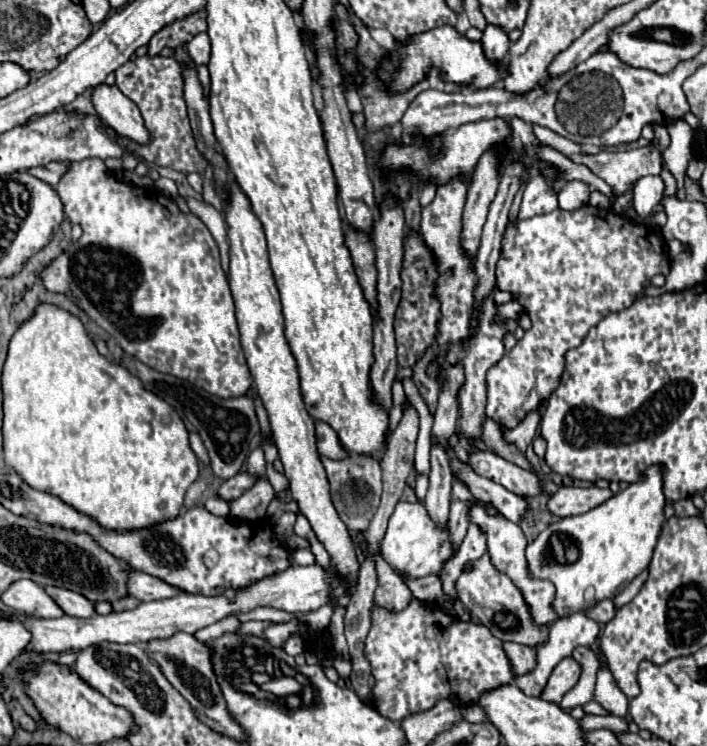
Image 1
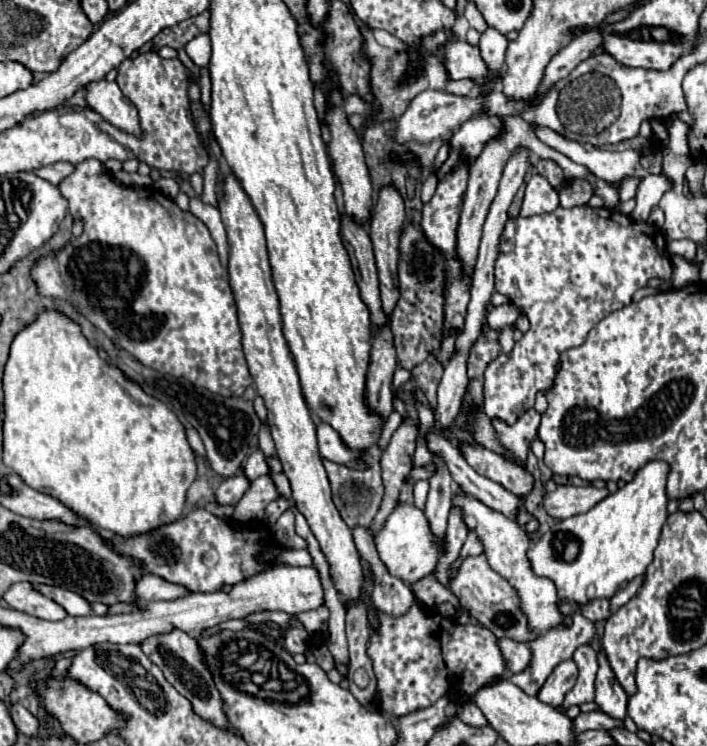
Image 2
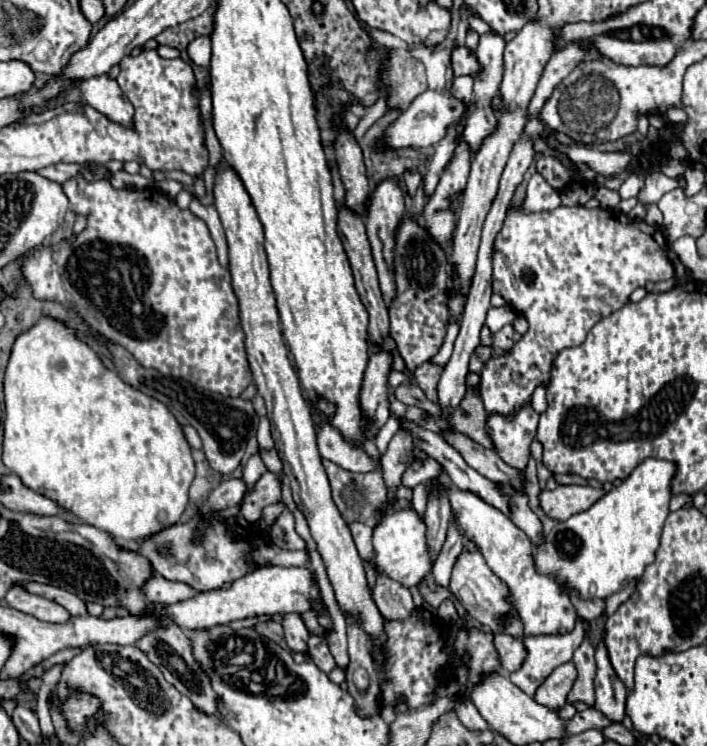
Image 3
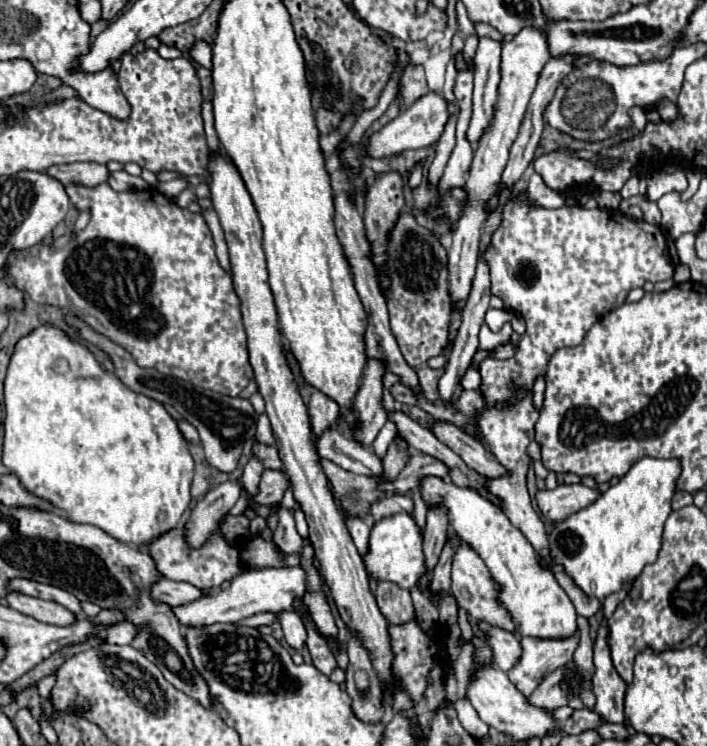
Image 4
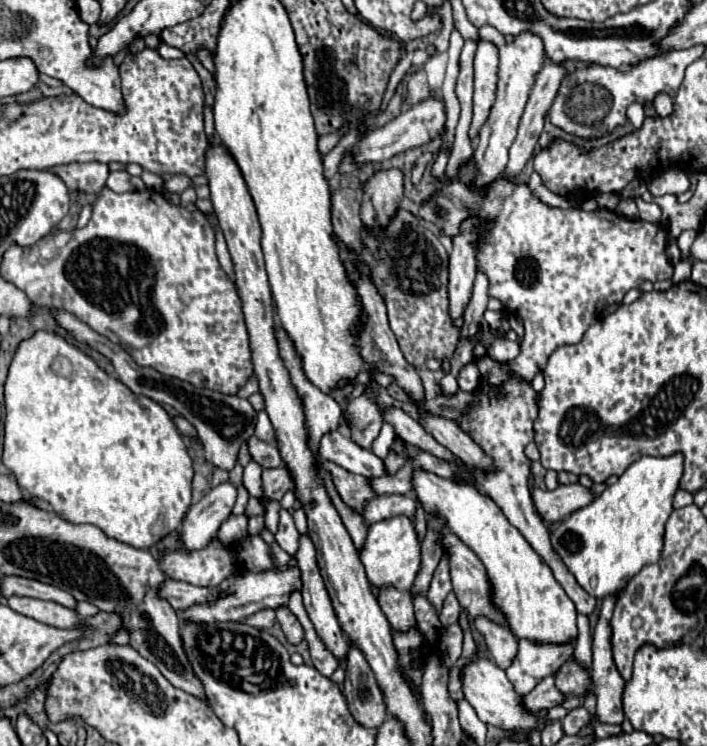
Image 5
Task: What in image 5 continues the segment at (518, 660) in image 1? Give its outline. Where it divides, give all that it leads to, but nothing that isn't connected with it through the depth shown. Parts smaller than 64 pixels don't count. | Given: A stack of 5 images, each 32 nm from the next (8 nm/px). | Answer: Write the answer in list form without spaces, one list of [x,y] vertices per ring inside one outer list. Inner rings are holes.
[[[486,616],[474,618],[474,626],[484,636],[486,646],[490,650],[490,658],[500,668],[508,668],[518,650],[518,640],[514,638],[514,634],[510,634],[508,628],[498,626],[498,622],[490,622],[490,618]]]

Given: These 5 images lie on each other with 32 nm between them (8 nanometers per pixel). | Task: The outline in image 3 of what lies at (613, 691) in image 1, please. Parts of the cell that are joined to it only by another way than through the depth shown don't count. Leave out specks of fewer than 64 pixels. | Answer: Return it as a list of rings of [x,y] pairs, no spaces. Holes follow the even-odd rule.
[[[600,640],[596,646],[596,668],[598,670],[594,678],[594,692],[596,692],[594,708],[602,712],[610,722],[622,722],[626,716],[624,704],[628,688],[618,678],[618,674],[614,674],[604,640]]]

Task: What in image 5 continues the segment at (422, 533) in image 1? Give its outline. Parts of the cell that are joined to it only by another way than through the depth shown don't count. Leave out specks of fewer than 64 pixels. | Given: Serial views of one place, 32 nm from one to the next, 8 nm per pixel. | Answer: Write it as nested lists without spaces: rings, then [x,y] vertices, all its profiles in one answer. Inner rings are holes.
[[[388,518],[382,522],[374,522],[368,526],[364,546],[360,548],[360,562],[364,564],[368,582],[374,588],[396,588],[396,590],[410,590],[420,568],[420,542],[416,538],[414,524],[404,518]]]

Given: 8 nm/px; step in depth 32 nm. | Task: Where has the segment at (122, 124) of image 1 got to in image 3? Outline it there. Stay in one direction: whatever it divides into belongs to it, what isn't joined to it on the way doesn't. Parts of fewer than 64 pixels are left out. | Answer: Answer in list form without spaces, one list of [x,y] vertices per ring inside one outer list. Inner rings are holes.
[[[102,74],[98,78],[86,78],[82,82],[72,82],[72,84],[82,92],[82,100],[88,106],[96,108],[112,122],[118,122],[124,126],[132,124],[134,108],[126,100],[126,96],[122,94],[114,78],[110,78],[108,74]]]

